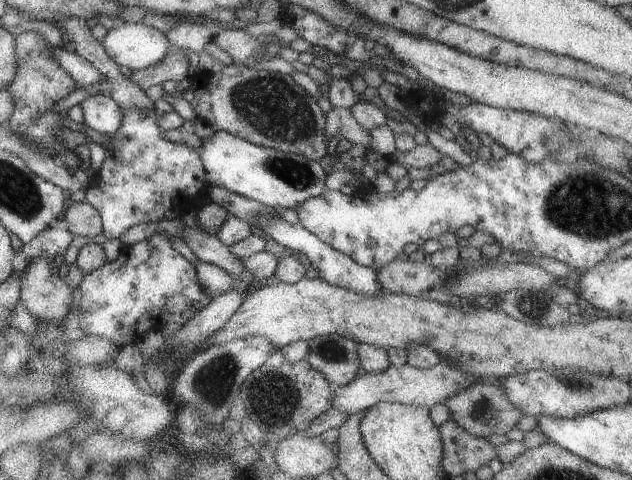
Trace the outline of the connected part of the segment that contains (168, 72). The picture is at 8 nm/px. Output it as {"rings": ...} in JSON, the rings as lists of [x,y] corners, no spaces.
{"rings":[[[181,47],[171,49],[155,65],[151,65],[147,69],[131,72],[127,81],[131,81],[131,83],[139,85],[141,89],[147,90],[150,86],[161,84],[166,80],[173,80],[175,82],[183,80],[189,71],[188,65],[190,64],[188,56],[184,54],[183,50]]]}

